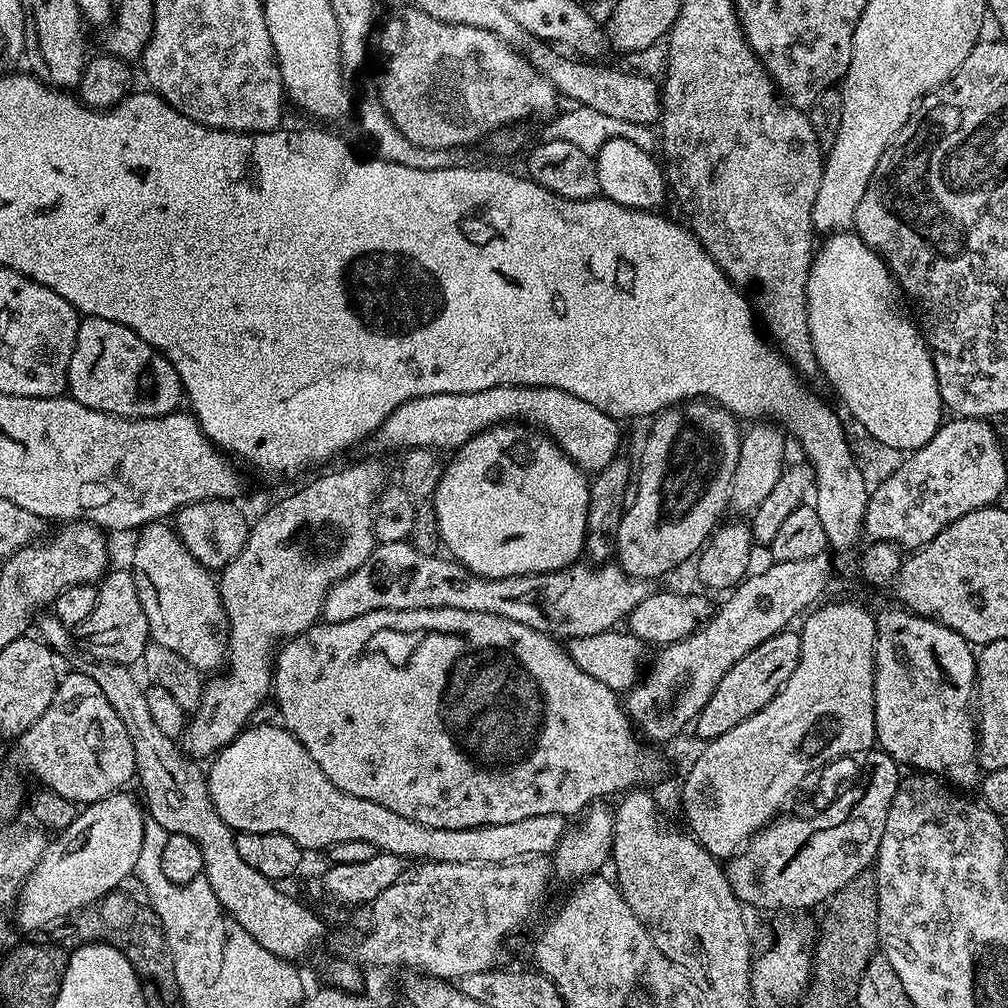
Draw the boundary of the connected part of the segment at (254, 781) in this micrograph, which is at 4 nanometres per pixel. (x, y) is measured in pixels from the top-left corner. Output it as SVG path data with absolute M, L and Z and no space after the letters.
M260 722L244 729L234 737L226 747L211 761L212 769L207 769L208 789L212 795L214 806L222 818L236 832L277 832L286 834L286 838L294 838L294 842L302 849L321 848L327 850L338 842L354 842L365 840L377 850L398 854L405 858L414 856L415 861L454 862L455 864L497 864L517 860L523 856L543 856L551 853L566 831L565 817L558 814L538 814L534 818L522 818L522 822L506 822L505 824L483 824L477 828L466 830L442 830L427 828L410 818L402 818L394 814L394 810L386 810L386 806L378 806L378 802L370 802L362 798L354 798L354 794L346 794L322 774L318 762L310 758L310 754L298 742L287 728L272 722Z

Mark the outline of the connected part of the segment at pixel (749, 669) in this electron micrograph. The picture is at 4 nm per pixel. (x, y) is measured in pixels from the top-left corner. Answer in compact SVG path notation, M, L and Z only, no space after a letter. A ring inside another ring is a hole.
M785 630L766 638L750 654L738 658L726 674L722 674L722 682L714 686L714 694L702 706L694 721L694 729L707 742L726 734L726 730L734 730L738 722L758 714L770 701L784 689L784 683L798 666L800 661L800 634L796 630ZM793 631L793 632L792 632Z

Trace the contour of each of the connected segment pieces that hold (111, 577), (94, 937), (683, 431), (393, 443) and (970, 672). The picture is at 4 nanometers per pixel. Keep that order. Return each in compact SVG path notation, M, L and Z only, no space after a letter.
M109 571L99 581L100 597L98 606L86 622L77 624L74 636L80 639L84 652L96 662L105 664L135 665L143 657L150 643L146 610L142 610L142 602L138 602L138 586L134 586L131 571Z
M117 890L108 892L101 900L87 904L82 912L83 915L90 916L90 919L87 920L82 935L75 936L74 944L79 946L85 941L112 944L128 959L130 966L134 966L136 975L153 984L165 1001L179 1001L180 991L174 974L174 958L168 949L164 927L156 911L143 899L140 900L127 896L124 890Z
M703 398L665 408L651 424L652 429L644 440L644 449L640 452L640 468L638 464L638 475L634 480L638 498L634 498L634 502L625 507L614 541L615 563L631 579L645 582L674 571L688 559L689 563L716 531L722 518L720 514L730 502L734 466L738 462L742 435L741 429L735 428L737 417L719 404Z
M505 386L470 394L419 396L387 416L376 429L374 439L384 448L455 450L485 428L509 422L543 430L585 474L601 472L621 451L621 425L613 417L590 406L590 402L582 402L582 398L574 398L574 394L566 394L566 390L527 386Z
M903 607L884 608L875 613L876 617L876 669L874 670L874 718L876 719L876 744L879 751L890 754L896 763L907 766L909 769L919 770L924 774L935 774L945 781L956 784L968 784L977 779L978 776L978 732L974 727L974 716L968 713L968 704L973 703L974 689L976 686L976 658L977 653L973 645L962 638L954 630L950 630L939 620L930 620L926 616L917 616Z

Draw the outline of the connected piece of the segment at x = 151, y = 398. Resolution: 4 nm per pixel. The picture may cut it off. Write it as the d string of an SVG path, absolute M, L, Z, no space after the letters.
M84 316L78 326L78 334L76 335L76 345L74 346L74 354L70 354L70 370L68 371L68 392L72 399L82 402L82 406L86 406L90 410L98 410L106 414L114 414L115 416L128 416L131 420L141 420L142 418L158 418L165 416L171 412L177 411L181 407L182 401L185 399L184 383L180 381L180 375L174 370L174 366L163 356L159 355L156 349L149 346L138 334L134 334L134 330L130 330L126 326L122 326L118 322L110 322L106 318L98 318L97 316Z

